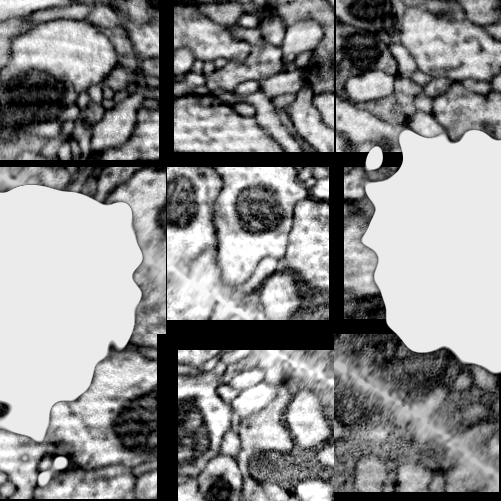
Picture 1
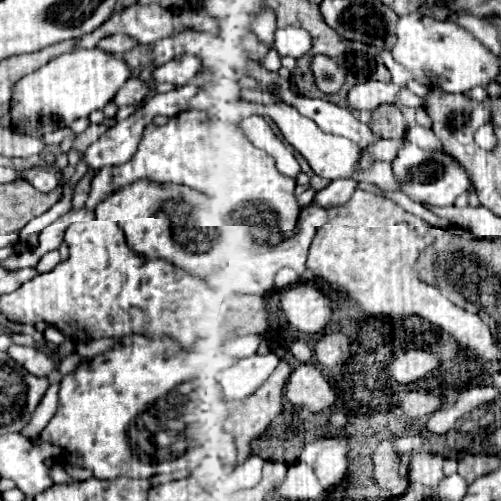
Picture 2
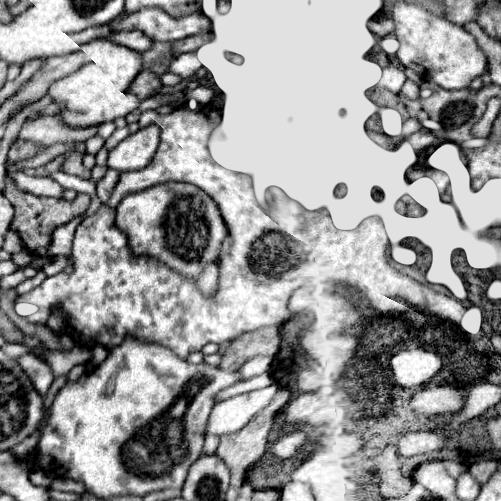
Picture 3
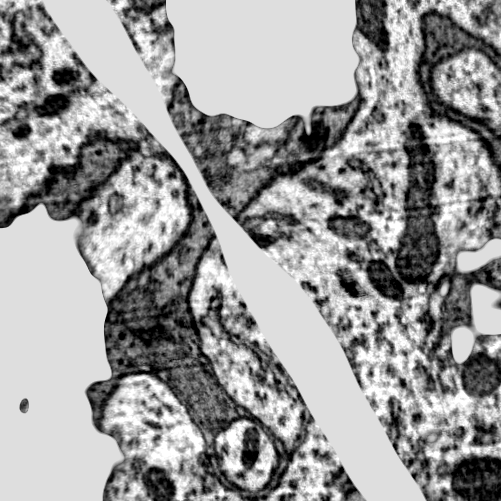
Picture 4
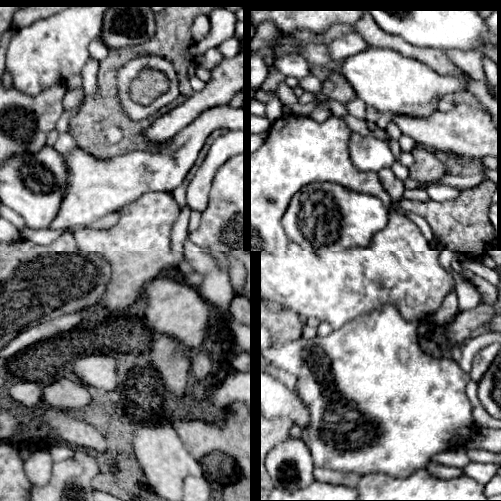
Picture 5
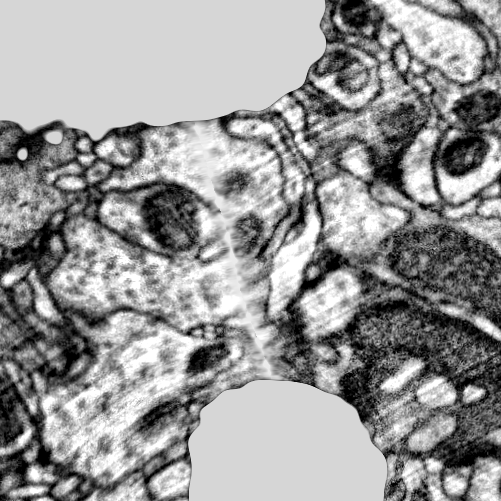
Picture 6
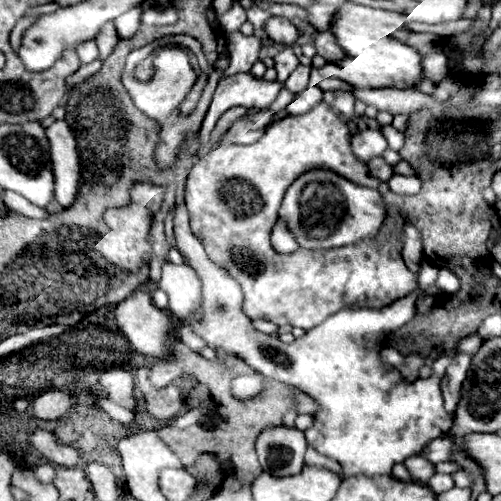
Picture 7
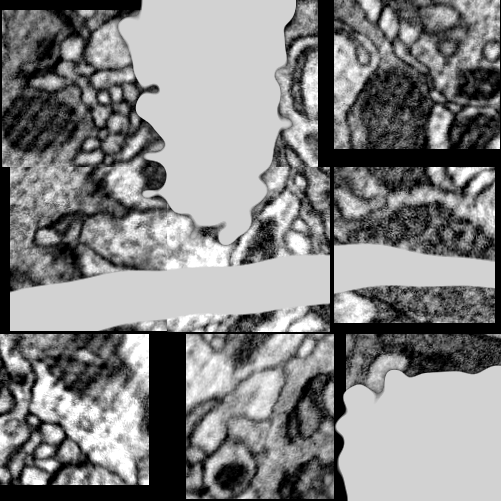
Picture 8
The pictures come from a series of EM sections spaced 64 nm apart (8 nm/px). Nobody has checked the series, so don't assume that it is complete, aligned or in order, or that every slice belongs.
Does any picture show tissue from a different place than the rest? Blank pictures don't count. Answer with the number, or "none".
4

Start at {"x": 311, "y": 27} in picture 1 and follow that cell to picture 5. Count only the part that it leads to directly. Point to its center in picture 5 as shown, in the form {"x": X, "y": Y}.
{"x": 222, "y": 21}

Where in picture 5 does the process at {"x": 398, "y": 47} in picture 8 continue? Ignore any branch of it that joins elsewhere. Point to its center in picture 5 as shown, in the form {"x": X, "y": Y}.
{"x": 70, "y": 101}

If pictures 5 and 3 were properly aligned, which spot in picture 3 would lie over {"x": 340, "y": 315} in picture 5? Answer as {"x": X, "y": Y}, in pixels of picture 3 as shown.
{"x": 180, "y": 340}

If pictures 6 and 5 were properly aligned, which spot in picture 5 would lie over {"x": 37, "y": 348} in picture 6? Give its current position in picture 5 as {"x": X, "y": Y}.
{"x": 461, "y": 333}

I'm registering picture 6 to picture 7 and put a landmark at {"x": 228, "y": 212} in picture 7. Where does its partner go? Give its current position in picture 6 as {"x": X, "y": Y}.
{"x": 248, "y": 196}

